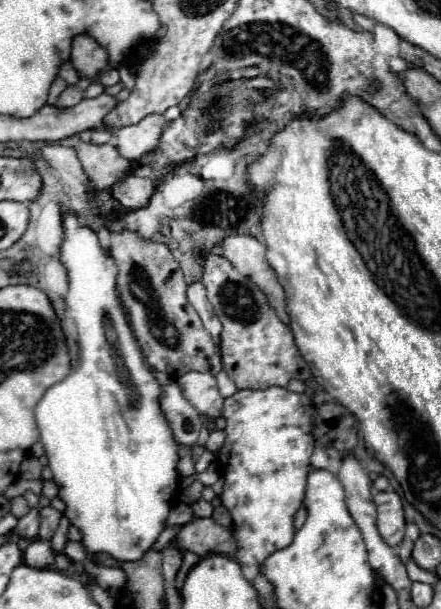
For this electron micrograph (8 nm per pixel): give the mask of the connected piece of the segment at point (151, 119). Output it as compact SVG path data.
M147 115L135 125L117 129L117 151L129 161L137 161L159 145L159 135L165 125L167 121L163 115Z

